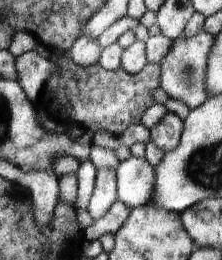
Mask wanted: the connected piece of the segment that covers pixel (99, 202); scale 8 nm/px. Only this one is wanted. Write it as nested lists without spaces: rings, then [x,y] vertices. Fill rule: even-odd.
[[[97,169],[95,188],[86,209],[93,221],[99,220],[119,199],[116,178],[113,169]]]

